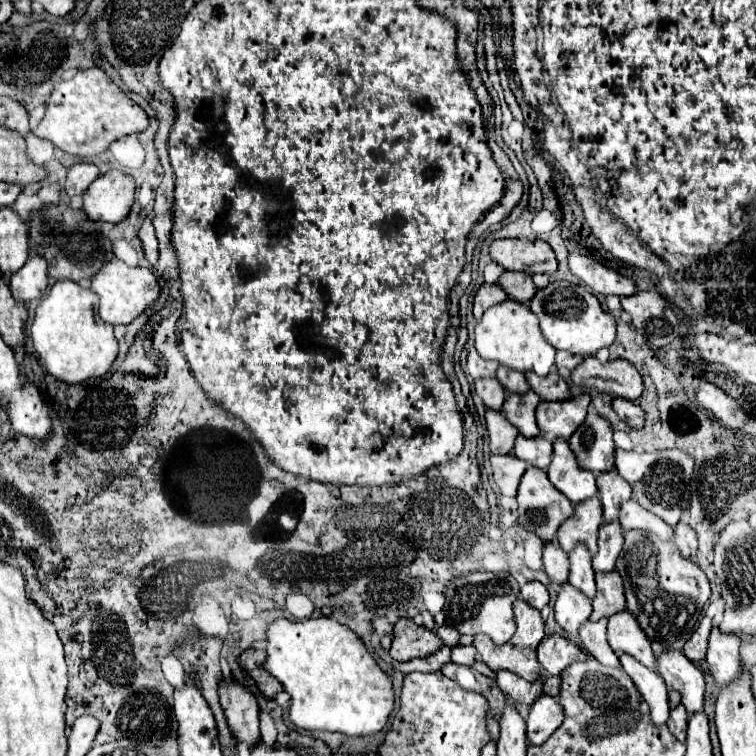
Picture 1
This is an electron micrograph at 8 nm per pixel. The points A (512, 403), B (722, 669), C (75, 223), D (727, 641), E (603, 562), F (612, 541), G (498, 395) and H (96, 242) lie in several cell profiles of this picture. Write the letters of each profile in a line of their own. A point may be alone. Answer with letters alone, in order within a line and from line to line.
A
B D
C H
E F
G

